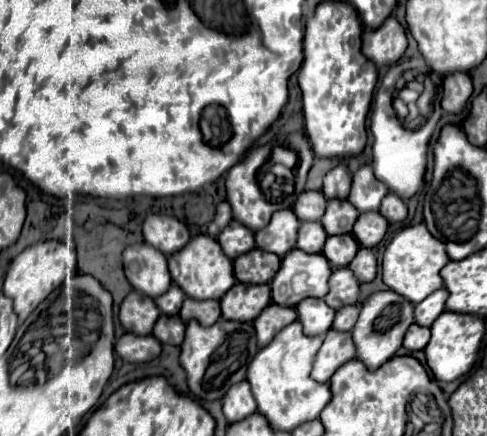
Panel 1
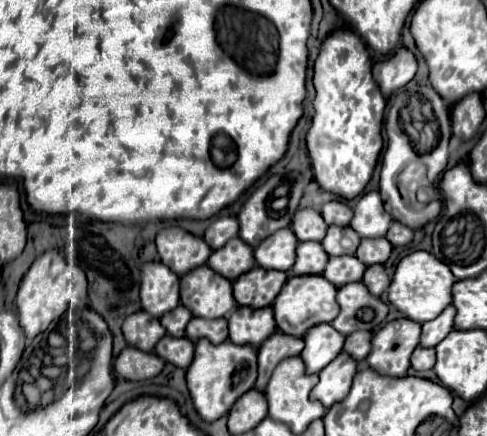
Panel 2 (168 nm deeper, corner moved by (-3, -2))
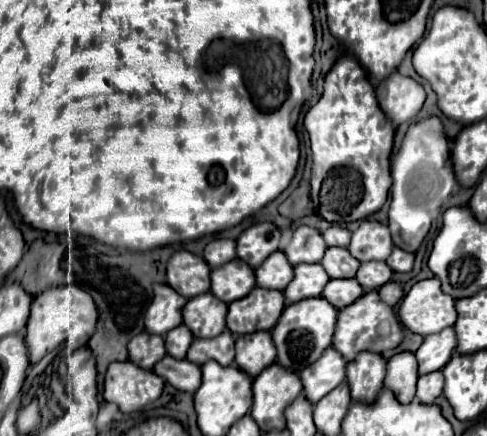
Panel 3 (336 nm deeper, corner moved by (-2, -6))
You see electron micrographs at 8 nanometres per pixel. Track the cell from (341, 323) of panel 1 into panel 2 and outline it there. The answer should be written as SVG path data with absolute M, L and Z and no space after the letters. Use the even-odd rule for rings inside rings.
M358 331L358 333L352 333L348 339L346 339L346 345L344 345L344 351L358 363L364 363L364 359L368 357L368 351L372 349L372 335L368 331Z

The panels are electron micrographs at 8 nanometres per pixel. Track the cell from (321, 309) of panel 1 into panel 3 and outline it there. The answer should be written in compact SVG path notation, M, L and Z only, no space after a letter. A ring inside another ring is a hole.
M327 347L313 365L303 367L299 377L303 381L305 397L311 403L317 403L323 395L327 395L327 391L335 389L345 379L345 363L347 361L339 355L339 351Z

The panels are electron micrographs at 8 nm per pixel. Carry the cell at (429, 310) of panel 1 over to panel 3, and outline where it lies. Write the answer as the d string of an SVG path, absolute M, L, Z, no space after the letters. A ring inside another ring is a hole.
M445 327L443 331L439 331L435 335L427 335L415 353L417 363L419 363L419 373L441 369L443 363L447 363L447 359L451 359L453 351L455 351L455 343L457 341L455 341L453 327Z

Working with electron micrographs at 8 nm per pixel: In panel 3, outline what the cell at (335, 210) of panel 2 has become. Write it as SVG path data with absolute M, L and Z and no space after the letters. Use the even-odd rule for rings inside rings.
M333 225L329 227L327 231L323 231L323 239L329 247L333 245L339 245L339 247L349 247L349 241L351 241L351 231L345 229L345 227L339 227L339 225Z

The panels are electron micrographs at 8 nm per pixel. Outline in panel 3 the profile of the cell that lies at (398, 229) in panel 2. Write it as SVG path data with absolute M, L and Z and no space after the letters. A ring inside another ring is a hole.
M393 247L391 255L387 257L387 265L393 269L393 271L411 271L413 269L413 259L415 255L401 249L401 247Z

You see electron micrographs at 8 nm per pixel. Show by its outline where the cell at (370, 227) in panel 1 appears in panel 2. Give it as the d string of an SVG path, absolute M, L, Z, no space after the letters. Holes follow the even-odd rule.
M380 237L380 239L364 239L360 245L358 245L358 251L356 251L356 257L366 265L376 265L376 263L386 263L388 257L392 253L392 245L388 243L388 239Z

